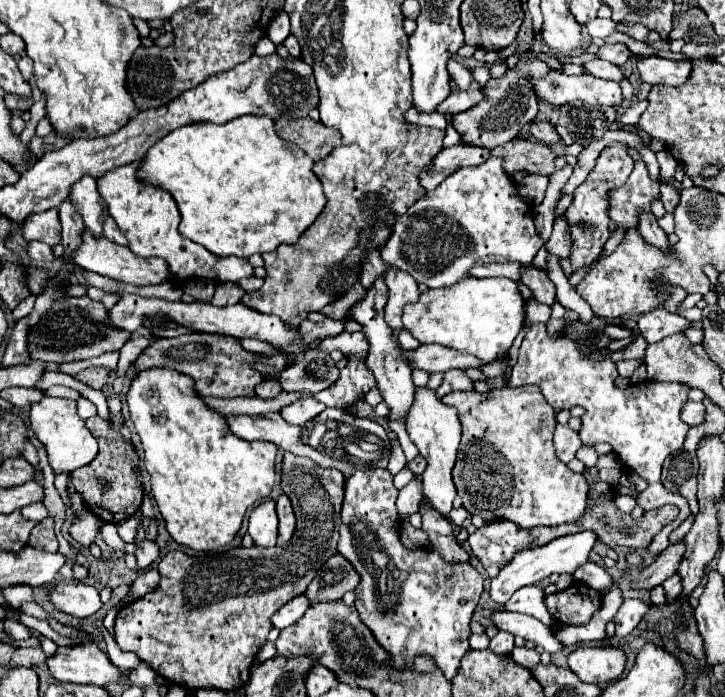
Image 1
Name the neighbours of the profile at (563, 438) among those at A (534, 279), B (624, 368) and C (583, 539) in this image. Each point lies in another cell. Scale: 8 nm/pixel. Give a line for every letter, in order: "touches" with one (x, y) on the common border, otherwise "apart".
A: apart
B: apart
C: apart

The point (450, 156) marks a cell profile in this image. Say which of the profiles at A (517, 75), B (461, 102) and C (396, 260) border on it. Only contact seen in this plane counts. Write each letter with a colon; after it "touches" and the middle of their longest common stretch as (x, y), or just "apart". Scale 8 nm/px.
A: touches (476, 145)
B: apart
C: touches (458, 169)

